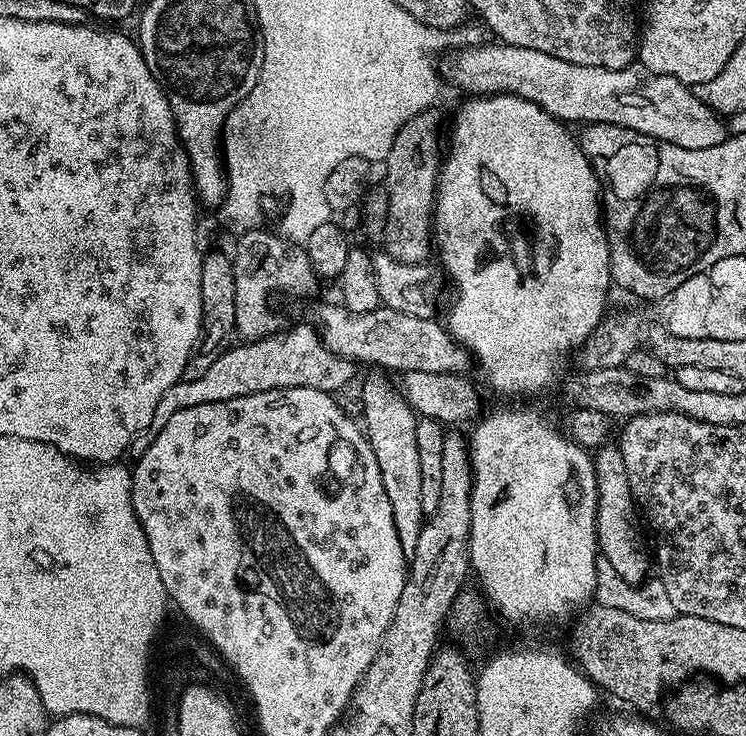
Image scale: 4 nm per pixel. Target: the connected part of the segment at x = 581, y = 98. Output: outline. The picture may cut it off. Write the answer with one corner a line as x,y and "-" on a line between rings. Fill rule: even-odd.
503,42
491,43
460,46
449,51
442,60
443,79
472,96
526,98
528,102
542,106
542,110
555,120
563,120
572,126
613,124
686,150
718,146
730,135
725,117
700,102
689,85
666,74
654,74
654,70
642,63
633,62
622,70
606,70
562,62
562,58
542,54
542,50
526,50

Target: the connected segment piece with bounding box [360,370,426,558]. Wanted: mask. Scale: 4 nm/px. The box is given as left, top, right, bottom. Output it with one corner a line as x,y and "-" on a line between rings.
383,371
369,372
372,373
365,378
364,389
360,392
360,404
364,407
362,428
366,433
368,447
374,450
374,458
378,458
378,470
382,470
382,486
386,489
386,498
390,498
390,514
394,514
398,542
402,542
405,557
411,558
426,519
422,510
422,473
414,435
418,417
400,393
399,387
393,381
391,384

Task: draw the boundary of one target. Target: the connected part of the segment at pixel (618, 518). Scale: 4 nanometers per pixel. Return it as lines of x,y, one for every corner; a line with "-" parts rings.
609,442
595,453
596,481
598,482
598,510
596,511
596,542
601,557
610,560
618,574
628,584
641,585
649,579
648,564
650,568
650,552
644,549
644,536
640,533
641,521
638,519
638,505
632,499
630,490
630,478
626,478
626,462
622,462
622,454
615,443

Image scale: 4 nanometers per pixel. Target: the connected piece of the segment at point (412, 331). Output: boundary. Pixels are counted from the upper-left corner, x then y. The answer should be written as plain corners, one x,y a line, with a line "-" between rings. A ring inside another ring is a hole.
335,303
318,305
311,319
328,351
355,360
357,365
372,364
368,366
403,374
414,370
463,373
468,360
470,364
468,349
450,335
441,321
439,324
439,319
414,318
414,314
402,314
383,306
366,314
354,314
346,311
343,303

